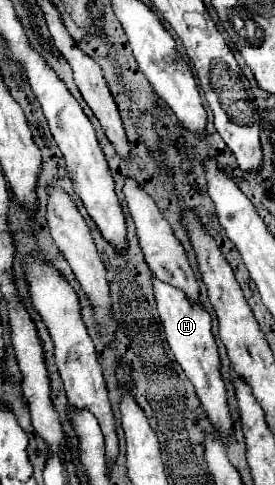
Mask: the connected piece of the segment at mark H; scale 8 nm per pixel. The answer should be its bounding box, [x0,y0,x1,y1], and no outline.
[152,274,232,436]

